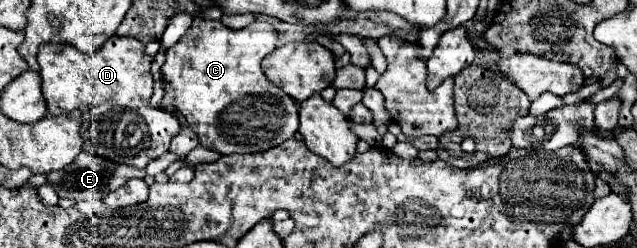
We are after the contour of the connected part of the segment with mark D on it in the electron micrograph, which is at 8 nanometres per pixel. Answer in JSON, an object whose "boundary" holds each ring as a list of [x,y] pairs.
{"boundary":[[[113,36],[101,52],[83,54],[67,44],[45,44],[37,54],[41,66],[41,90],[52,116],[81,110],[89,124],[89,136],[83,150],[99,158],[137,158],[123,164],[145,168],[153,158],[169,150],[173,136],[179,132],[179,120],[173,114],[161,112],[149,104],[153,94],[151,62],[145,54],[145,44],[135,38]]]}

